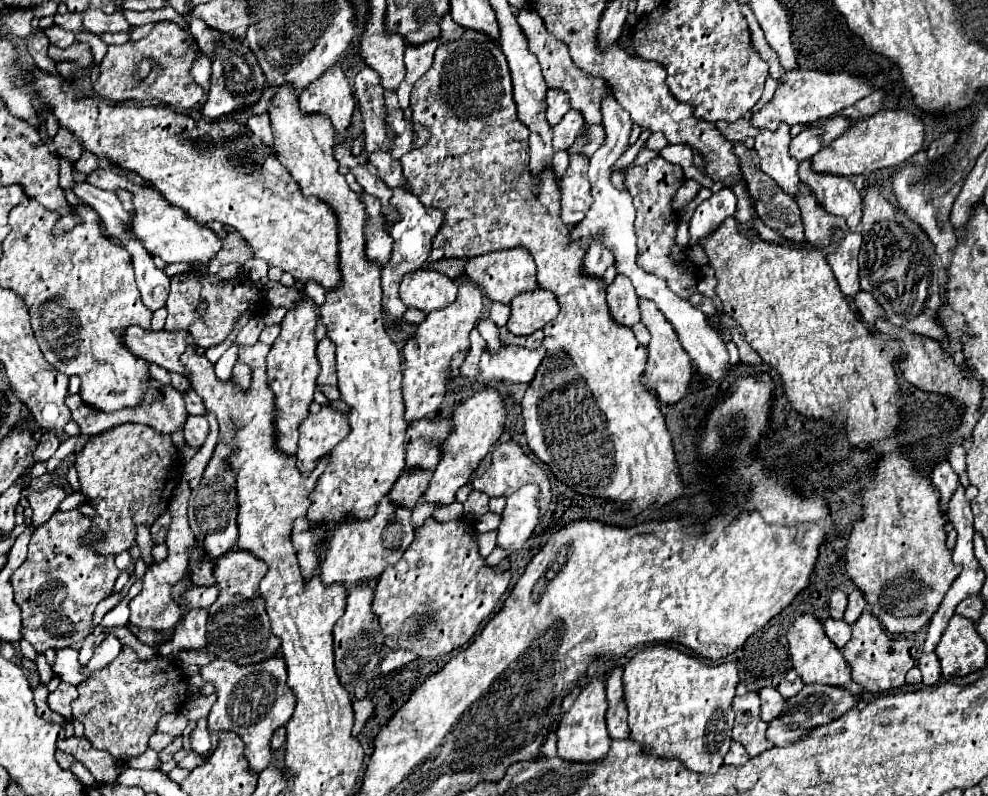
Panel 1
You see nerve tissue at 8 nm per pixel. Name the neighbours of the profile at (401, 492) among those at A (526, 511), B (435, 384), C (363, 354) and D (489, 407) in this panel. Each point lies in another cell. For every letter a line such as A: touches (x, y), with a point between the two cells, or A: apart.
A: apart
B: apart
C: touches (396, 480)
D: touches (429, 481)

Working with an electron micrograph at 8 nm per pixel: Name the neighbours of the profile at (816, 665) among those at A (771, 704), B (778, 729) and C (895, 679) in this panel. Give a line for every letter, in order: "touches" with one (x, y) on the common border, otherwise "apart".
A: apart
B: touches (830, 684)
C: touches (848, 663)

